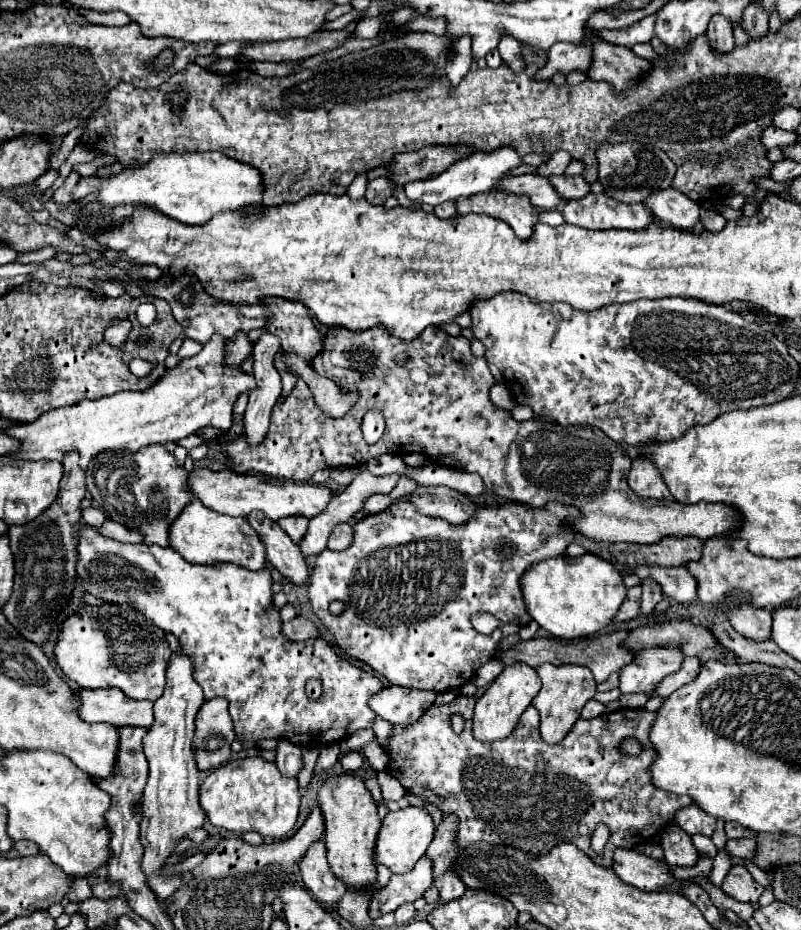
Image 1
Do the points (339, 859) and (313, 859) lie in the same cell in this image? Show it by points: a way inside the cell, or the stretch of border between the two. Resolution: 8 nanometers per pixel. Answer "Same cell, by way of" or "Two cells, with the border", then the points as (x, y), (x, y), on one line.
Two cells, with the border (323, 838), (327, 846), (327, 859), (334, 874), (349, 887)

